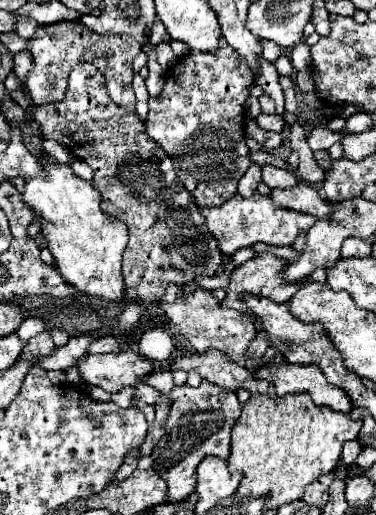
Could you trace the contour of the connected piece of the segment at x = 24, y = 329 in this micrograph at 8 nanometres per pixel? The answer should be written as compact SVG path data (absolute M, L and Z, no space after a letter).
M28 318L26 319L16 331L16 334L23 340L37 336L45 330L44 322L41 318Z

